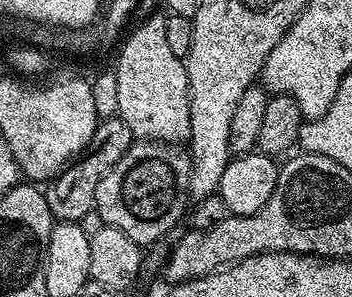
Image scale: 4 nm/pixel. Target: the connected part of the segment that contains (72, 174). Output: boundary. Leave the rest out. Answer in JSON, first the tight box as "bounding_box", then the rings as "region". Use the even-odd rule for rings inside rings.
{"bounding_box":[44,118,136,223],"region":[[[120,118],[103,119],[99,122],[97,129],[92,133],[92,141],[85,149],[85,154],[74,160],[70,166],[62,170],[53,179],[45,184],[44,194],[48,201],[48,209],[55,217],[55,220],[63,223],[81,223],[84,213],[95,210],[96,185],[106,176],[108,171],[128,153],[136,140],[134,134],[124,125]]]}

